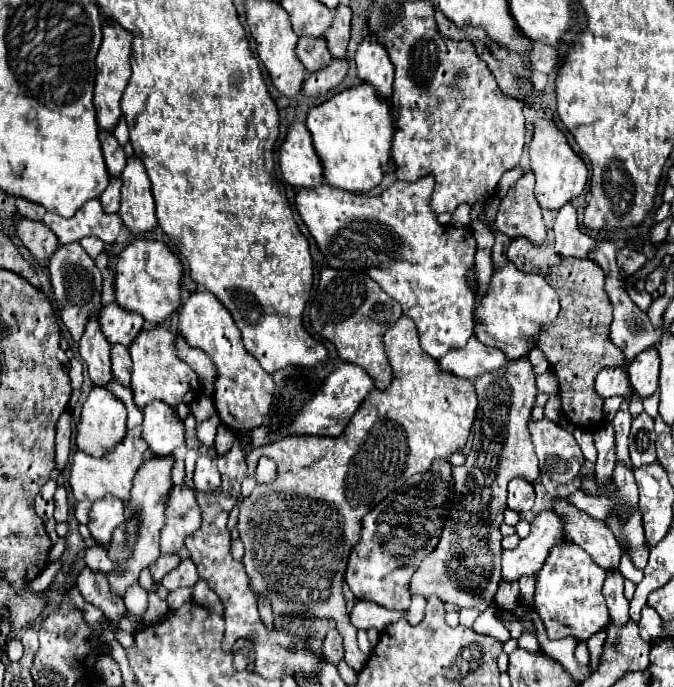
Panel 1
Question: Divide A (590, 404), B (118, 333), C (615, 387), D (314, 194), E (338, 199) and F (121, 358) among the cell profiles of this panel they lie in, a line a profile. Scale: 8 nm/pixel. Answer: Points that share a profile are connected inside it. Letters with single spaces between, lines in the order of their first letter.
A
B
C
D E
F

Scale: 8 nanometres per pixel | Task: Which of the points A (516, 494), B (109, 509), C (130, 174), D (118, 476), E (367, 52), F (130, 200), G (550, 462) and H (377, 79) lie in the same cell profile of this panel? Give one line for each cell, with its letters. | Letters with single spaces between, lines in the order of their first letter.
A
B
C F
D
E H
G

